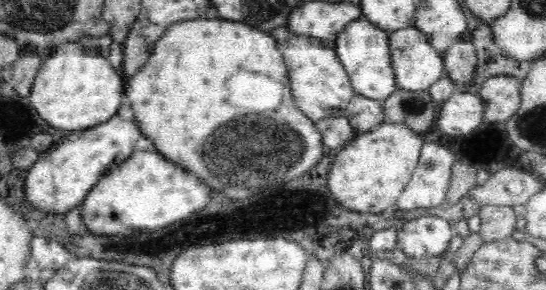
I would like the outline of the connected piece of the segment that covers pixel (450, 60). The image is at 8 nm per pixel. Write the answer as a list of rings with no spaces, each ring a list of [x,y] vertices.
[[[467,39],[457,41],[444,50],[443,57],[444,76],[449,77],[455,84],[471,83],[478,65],[477,53],[471,41]]]

